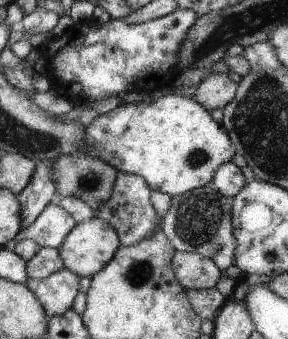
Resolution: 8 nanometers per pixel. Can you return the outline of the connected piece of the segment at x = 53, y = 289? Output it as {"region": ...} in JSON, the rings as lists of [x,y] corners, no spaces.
{"region":[[[65,268],[40,281],[28,279],[26,285],[37,297],[49,319],[71,309],[75,296],[80,292],[80,278]]]}

